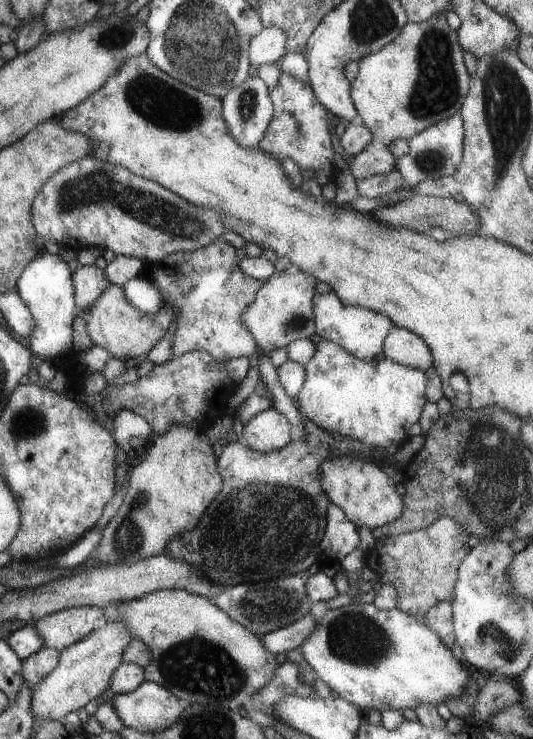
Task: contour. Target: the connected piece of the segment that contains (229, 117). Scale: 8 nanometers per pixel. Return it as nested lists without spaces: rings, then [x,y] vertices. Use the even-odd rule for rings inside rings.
[[[247,77],[239,86],[231,88],[221,101],[221,116],[229,134],[235,142],[245,148],[258,148],[259,141],[264,137],[274,112],[267,94],[268,88],[259,77]]]

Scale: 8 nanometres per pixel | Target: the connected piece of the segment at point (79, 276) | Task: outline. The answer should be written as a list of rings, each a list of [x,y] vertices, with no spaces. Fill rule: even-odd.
[[[94,264],[77,267],[71,273],[71,282],[73,289],[73,300],[77,312],[84,314],[89,310],[89,306],[109,288],[104,270],[97,268]]]

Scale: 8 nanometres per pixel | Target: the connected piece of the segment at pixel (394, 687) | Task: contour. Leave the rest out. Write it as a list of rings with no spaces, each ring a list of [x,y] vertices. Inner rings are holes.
[[[373,603],[346,604],[326,610],[317,620],[317,628],[299,646],[305,664],[312,668],[315,676],[326,684],[337,697],[356,706],[358,710],[398,710],[417,708],[417,704],[444,703],[456,699],[469,686],[470,672],[465,663],[455,660],[449,648],[441,644],[437,635],[425,624],[397,608],[378,610]]]

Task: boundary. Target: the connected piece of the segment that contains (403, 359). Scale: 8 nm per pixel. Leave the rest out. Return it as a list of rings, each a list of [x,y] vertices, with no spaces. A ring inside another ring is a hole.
[[[394,326],[389,330],[382,344],[382,353],[386,359],[409,368],[419,368],[421,372],[432,365],[431,354],[425,343],[404,328]]]

